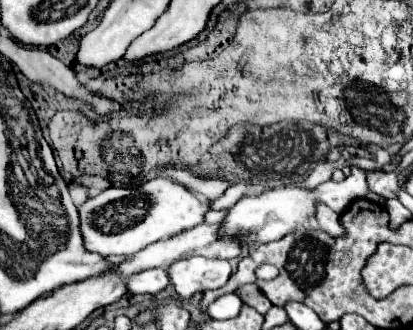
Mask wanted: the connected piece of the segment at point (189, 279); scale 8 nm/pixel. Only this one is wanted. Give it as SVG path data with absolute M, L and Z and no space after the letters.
M186 257L166 267L178 295L188 299L198 291L218 289L230 277L230 263L206 257Z

